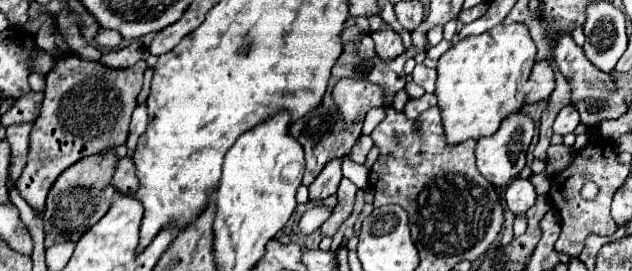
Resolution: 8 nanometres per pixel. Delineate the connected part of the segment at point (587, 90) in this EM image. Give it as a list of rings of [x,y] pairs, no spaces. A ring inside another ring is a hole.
[[[571,35],[559,37],[553,55],[573,89],[573,101],[609,99],[609,95],[613,93],[613,83],[609,81],[609,75],[591,65],[583,49],[573,43]]]

